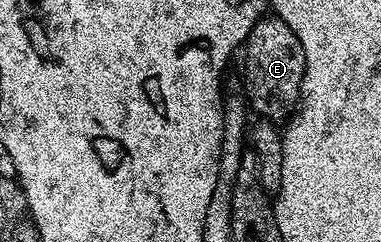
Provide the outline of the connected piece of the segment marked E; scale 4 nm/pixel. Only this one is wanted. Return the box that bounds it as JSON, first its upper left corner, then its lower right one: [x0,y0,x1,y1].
[245,16,306,124]

